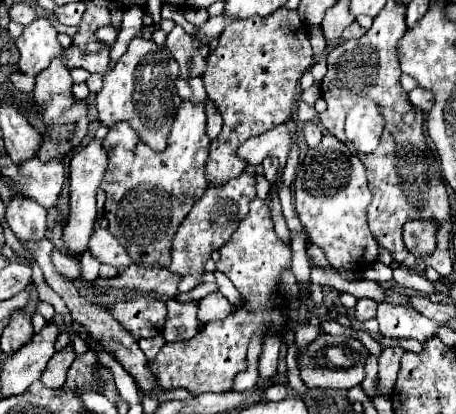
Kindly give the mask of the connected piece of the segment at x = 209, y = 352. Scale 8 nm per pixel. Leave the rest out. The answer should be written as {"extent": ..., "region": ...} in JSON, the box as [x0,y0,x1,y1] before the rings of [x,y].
{"extent":[150,197,292,393],"region":[[[256,197],[250,203],[250,213],[240,221],[240,227],[232,239],[218,253],[220,259],[216,269],[222,271],[240,291],[242,305],[232,307],[232,313],[226,319],[206,323],[196,337],[178,343],[166,343],[160,349],[154,363],[150,363],[150,369],[158,377],[162,389],[184,387],[194,393],[230,391],[234,375],[248,367],[246,351],[252,335],[256,331],[278,333],[286,329],[288,299],[280,293],[280,279],[292,265],[292,249],[290,243],[276,235],[270,209],[262,199]]]}

